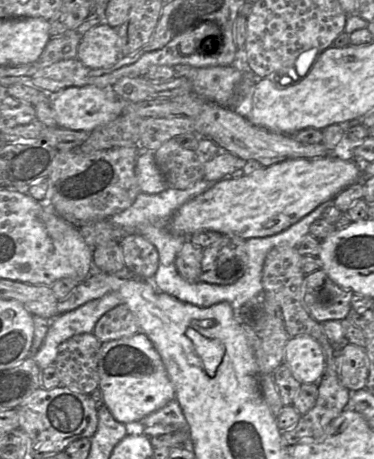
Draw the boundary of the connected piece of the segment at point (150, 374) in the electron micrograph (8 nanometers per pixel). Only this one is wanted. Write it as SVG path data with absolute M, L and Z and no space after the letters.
M143 332L102 343L99 352L99 388L113 418L123 424L140 422L175 399L175 389L153 343Z

